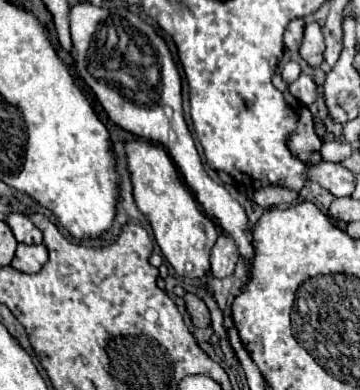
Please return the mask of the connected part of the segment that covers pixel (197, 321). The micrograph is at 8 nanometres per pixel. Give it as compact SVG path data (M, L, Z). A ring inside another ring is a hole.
M185 294L185 306L191 316L191 322L195 328L207 328L211 326L211 316L205 306L205 302L197 294Z

